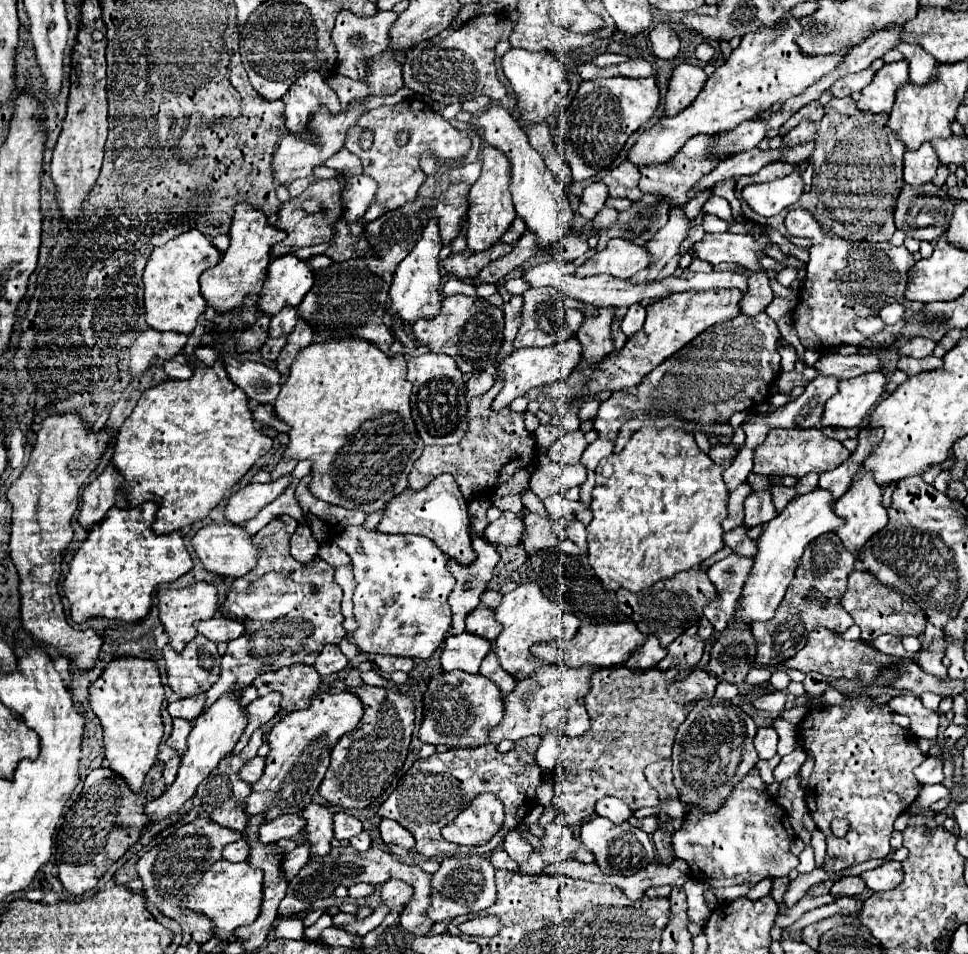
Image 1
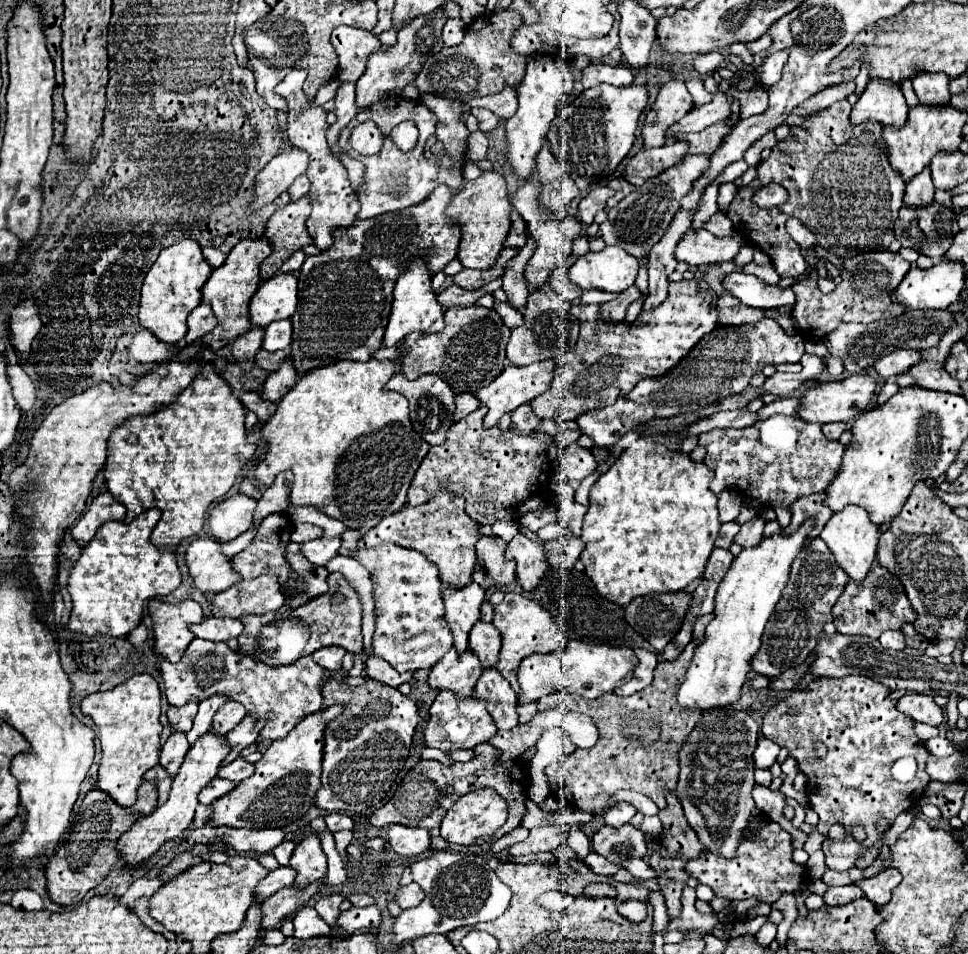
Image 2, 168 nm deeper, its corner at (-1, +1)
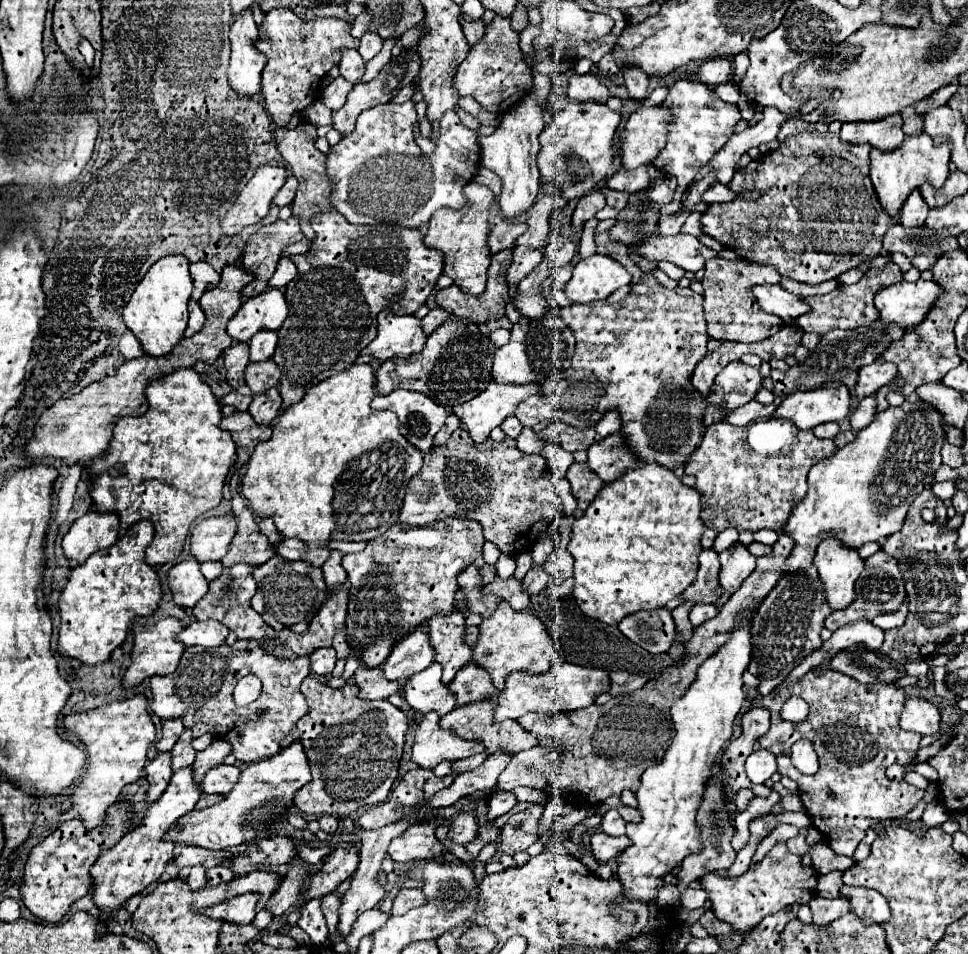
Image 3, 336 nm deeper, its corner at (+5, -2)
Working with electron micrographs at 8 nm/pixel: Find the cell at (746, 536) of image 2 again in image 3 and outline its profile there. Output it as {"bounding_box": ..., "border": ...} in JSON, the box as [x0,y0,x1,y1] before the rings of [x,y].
{"bounding_box":[719,544,755,594],"border":[[[733,544],[719,554],[721,560],[721,574],[719,582],[725,592],[733,594],[741,582],[755,570],[755,556],[743,544]]]}

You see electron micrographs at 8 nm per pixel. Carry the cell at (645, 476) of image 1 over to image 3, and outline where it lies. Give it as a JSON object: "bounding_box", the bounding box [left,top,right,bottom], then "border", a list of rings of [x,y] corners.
{"bounding_box":[569,464,703,624],"border":[[[643,464],[641,468],[625,472],[615,482],[605,484],[585,514],[573,522],[569,542],[569,552],[575,558],[573,598],[587,616],[605,624],[617,624],[637,610],[663,608],[671,598],[683,594],[683,590],[695,580],[697,556],[703,550],[703,530],[701,494],[693,486],[683,484],[669,468]]]}

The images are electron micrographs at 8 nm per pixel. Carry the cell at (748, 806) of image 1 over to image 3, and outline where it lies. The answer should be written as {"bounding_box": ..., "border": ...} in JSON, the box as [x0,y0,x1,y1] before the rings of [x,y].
{"bounding_box":[699,842,817,932],"border":[[[777,842],[771,852],[767,852],[761,862],[751,864],[743,876],[719,876],[717,872],[709,872],[699,878],[699,884],[707,892],[719,920],[729,922],[735,932],[749,932],[767,914],[775,914],[795,902],[807,904],[815,896],[817,872],[812,866],[803,866],[801,856],[791,854],[785,842]]]}

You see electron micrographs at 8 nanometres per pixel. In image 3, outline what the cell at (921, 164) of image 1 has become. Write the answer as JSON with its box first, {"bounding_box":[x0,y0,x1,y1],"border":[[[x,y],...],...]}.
{"bounding_box":[899,190,929,226],"border":[[[915,190],[913,194],[909,194],[909,198],[905,200],[901,212],[899,212],[899,222],[903,226],[921,226],[927,218],[927,212],[929,212],[929,206],[925,204],[923,196],[919,194],[919,190]]]}

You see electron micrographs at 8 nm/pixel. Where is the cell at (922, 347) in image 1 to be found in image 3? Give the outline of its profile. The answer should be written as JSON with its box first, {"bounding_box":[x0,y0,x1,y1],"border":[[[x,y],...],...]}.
{"bounding_box":[855,360,897,398],"border":[[[877,360],[877,362],[861,368],[859,380],[855,386],[857,398],[865,398],[865,396],[875,394],[881,386],[889,384],[895,376],[897,376],[897,366],[891,362],[883,362],[883,360]]]}

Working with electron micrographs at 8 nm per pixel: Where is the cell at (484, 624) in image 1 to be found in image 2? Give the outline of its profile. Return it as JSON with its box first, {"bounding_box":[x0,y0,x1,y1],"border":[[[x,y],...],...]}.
{"bounding_box":[469,621,501,669],"border":[[[477,621],[469,633],[469,649],[479,657],[483,669],[495,667],[501,649],[499,631],[491,623]]]}

